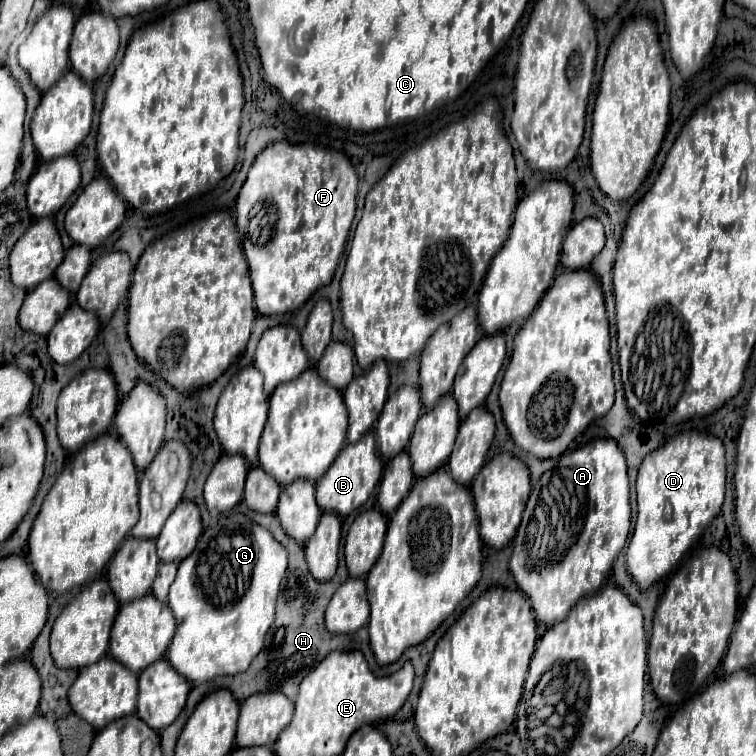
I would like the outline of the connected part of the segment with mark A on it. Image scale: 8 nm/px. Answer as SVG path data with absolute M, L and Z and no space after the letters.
M599 438L588 444L580 446L577 450L573 450L569 456L563 456L555 468L547 470L539 482L533 486L531 490L531 496L527 500L527 506L525 506L525 512L523 512L523 520L521 520L521 526L517 530L517 536L515 536L515 542L513 542L513 556L511 556L511 572L515 576L515 582L519 586L519 590L531 600L531 606L537 614L537 620L551 626L551 624L557 624L561 620L567 618L567 612L571 610L571 606L583 598L583 596L591 596L599 590L599 586L603 584L603 580L607 578L607 574L611 572L613 568L613 562L619 554L619 550L623 548L627 536L629 536L629 526L631 526L631 508L629 508L629 480L627 480L627 461L626 456L621 450L621 446L617 444L617 440L613 438Z

